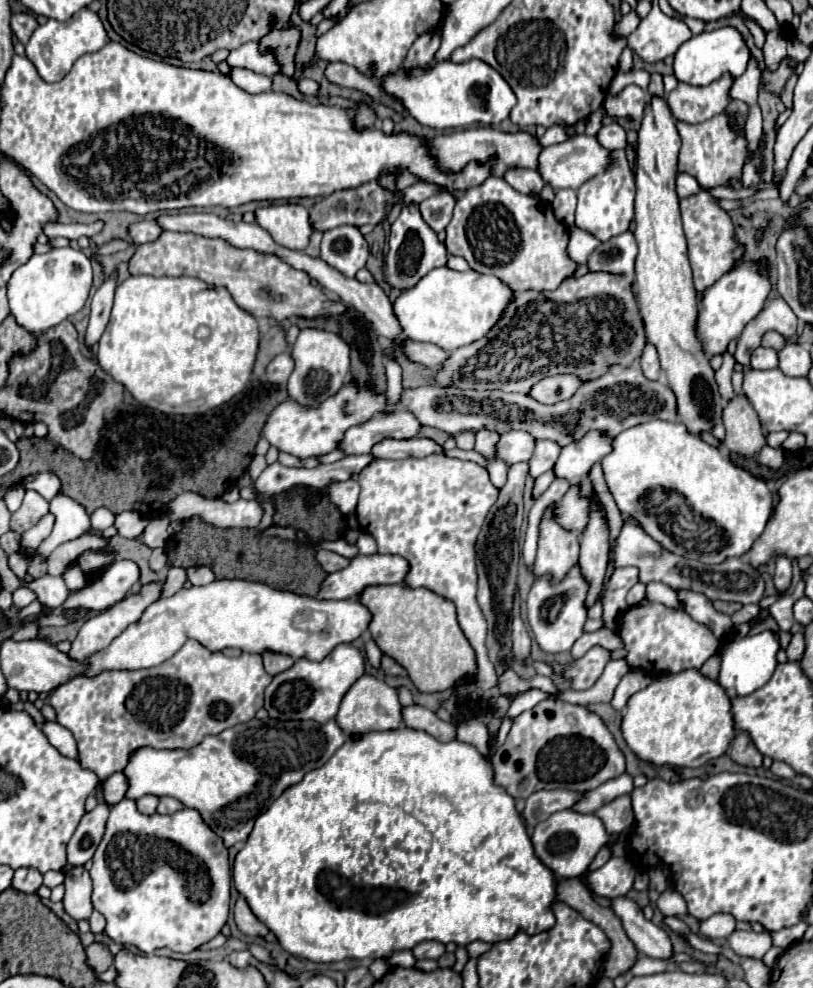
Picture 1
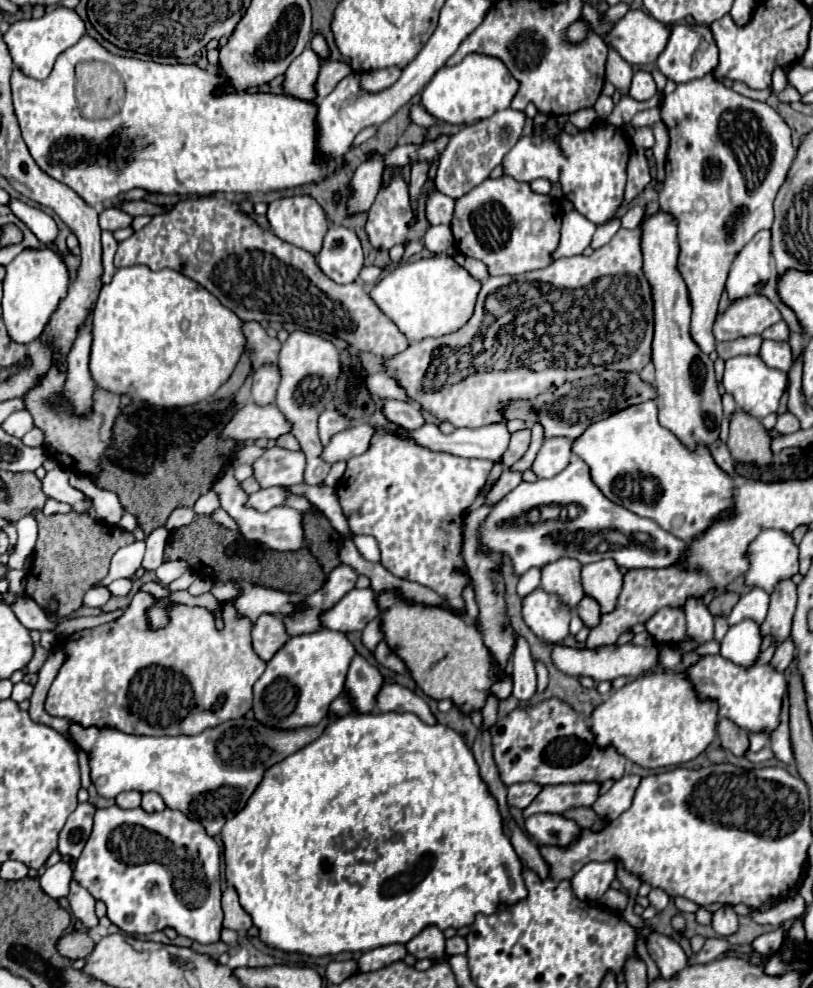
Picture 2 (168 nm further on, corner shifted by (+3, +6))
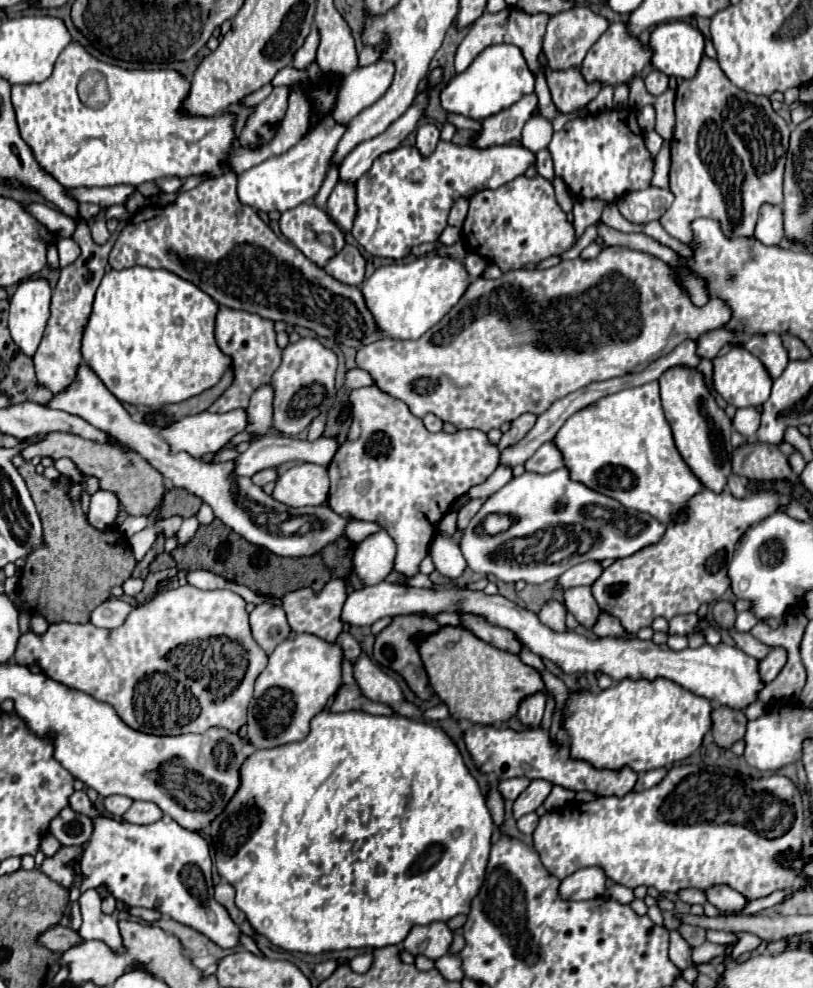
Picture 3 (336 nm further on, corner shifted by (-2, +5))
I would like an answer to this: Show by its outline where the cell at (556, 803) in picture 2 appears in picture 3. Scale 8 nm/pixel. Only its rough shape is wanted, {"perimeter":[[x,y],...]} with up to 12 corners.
{"perimeter":[[531,781],[513,805],[515,819],[537,811],[553,785]]}

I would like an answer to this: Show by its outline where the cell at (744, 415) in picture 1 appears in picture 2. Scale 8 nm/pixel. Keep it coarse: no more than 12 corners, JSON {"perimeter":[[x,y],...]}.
{"perimeter":[[736,410],[728,450],[736,462],[774,462],[760,420]]}

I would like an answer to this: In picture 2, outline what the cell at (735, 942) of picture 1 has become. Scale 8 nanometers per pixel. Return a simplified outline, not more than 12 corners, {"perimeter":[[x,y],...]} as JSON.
{"perimeter":[[722,906],[712,914],[712,928],[728,936],[738,928],[732,906]]}

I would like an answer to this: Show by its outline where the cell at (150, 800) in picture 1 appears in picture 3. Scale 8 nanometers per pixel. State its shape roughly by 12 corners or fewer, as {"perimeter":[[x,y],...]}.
{"perimeter":[[123,795],[105,797],[105,809],[123,817],[133,799]]}

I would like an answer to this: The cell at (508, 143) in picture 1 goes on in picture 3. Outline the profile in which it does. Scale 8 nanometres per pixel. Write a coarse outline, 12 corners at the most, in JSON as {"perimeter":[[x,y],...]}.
{"perimeter":[[337,183],[325,207],[343,231],[357,217],[357,185]]}

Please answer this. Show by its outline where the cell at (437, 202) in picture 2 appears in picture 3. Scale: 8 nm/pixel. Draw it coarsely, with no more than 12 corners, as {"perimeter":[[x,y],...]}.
{"perimeter":[[457,199],[447,223],[461,227],[467,215],[469,199]]}

